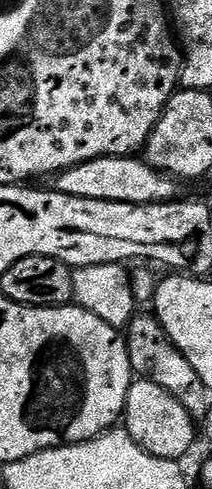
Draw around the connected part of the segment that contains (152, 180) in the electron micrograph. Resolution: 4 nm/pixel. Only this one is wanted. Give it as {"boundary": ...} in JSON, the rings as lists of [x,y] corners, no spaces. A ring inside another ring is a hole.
{"boundary":[[[110,155],[73,165],[54,176],[54,190],[69,197],[85,197],[89,201],[121,201],[122,203],[170,203],[180,194],[180,184],[172,176],[147,164],[146,158]]]}

